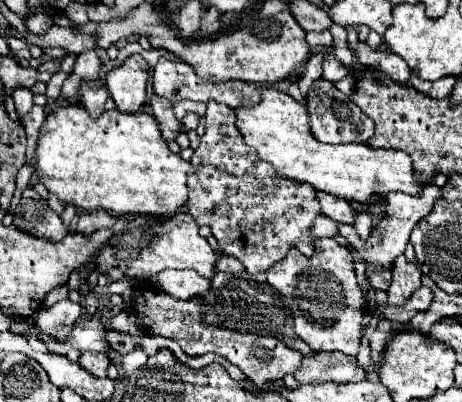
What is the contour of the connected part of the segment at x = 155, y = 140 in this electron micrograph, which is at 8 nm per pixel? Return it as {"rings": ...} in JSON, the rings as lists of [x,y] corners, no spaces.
{"rings":[[[67,104],[67,106],[55,106],[47,120],[43,122],[41,126],[41,132],[39,132],[39,142],[37,142],[37,148],[35,148],[35,166],[33,166],[33,178],[41,184],[47,186],[49,194],[57,196],[63,204],[73,204],[77,208],[83,208],[83,210],[107,210],[109,214],[113,216],[123,216],[123,214],[153,214],[153,216],[173,216],[177,212],[179,206],[183,206],[187,202],[187,174],[191,172],[191,164],[185,162],[179,154],[171,152],[167,142],[161,138],[161,132],[159,132],[159,126],[155,122],[155,118],[147,112],[137,112],[137,114],[123,114],[119,110],[105,110],[99,118],[91,118],[87,114],[87,110],[83,106],[77,106],[77,104]]]}

